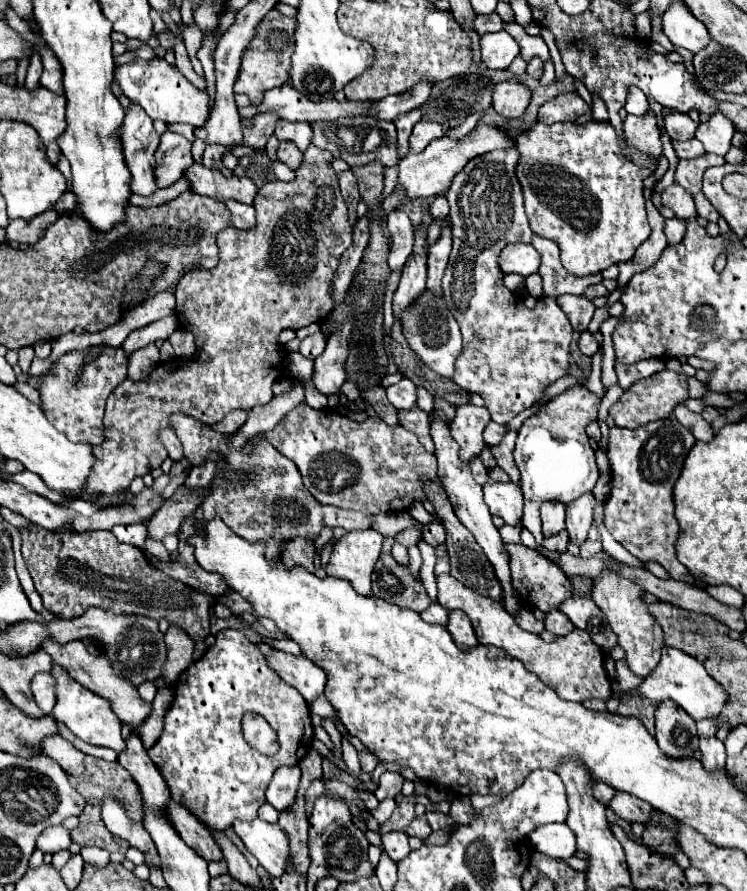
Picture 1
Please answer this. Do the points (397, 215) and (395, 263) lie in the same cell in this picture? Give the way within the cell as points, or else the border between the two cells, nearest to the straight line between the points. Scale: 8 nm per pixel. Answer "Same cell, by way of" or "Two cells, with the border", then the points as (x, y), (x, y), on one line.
Same cell, by way of (408, 238)

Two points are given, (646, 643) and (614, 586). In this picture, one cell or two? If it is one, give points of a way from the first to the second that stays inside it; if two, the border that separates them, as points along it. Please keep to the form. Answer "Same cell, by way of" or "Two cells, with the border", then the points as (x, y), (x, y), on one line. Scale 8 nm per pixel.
Same cell, by way of (629, 616)

